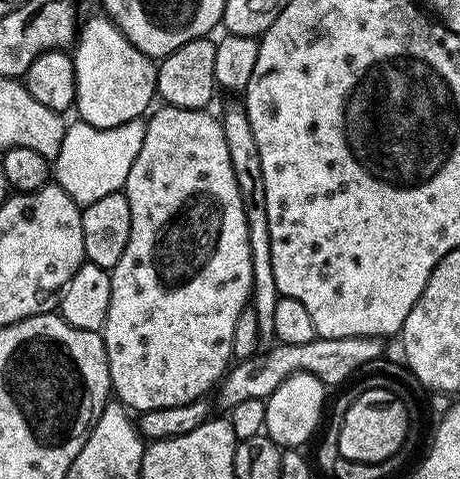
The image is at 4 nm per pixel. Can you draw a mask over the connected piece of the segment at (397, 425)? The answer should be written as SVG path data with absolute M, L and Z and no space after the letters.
M387 388L370 389L347 409L335 444L335 451L342 459L379 463L405 446L409 435L409 408L407 403Z

